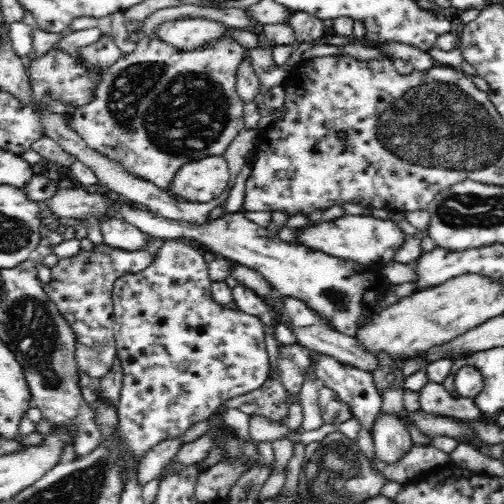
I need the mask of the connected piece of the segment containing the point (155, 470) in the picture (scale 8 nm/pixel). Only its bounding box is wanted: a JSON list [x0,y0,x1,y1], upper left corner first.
[136,436,180,488]

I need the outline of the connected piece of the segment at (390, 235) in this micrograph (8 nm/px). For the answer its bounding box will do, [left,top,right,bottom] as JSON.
[295,214,408,266]

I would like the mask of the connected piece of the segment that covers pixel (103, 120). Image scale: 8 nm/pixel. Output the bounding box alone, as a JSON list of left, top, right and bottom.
[70,30,247,192]

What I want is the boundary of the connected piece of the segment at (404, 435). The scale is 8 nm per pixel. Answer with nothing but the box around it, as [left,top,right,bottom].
[370,413,412,464]

